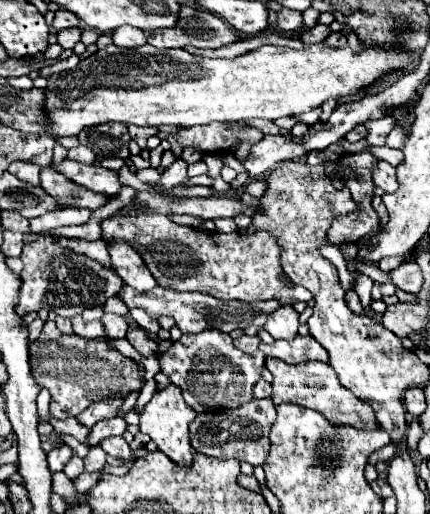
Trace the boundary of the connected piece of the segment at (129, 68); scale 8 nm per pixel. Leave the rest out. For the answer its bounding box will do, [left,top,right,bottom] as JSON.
[42,44,410,136]

